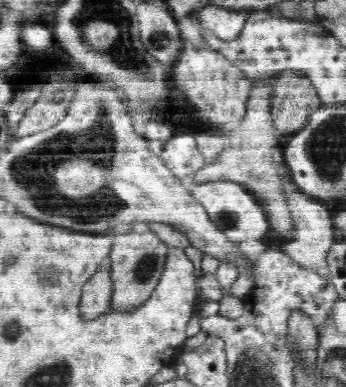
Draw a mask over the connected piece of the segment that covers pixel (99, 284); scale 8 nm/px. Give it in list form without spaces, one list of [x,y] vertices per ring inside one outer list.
[[[112,267],[96,270],[95,275],[85,283],[81,297],[81,313],[91,319],[110,309],[113,295]]]

